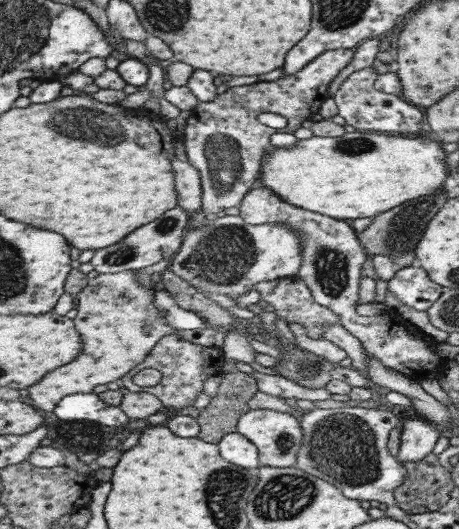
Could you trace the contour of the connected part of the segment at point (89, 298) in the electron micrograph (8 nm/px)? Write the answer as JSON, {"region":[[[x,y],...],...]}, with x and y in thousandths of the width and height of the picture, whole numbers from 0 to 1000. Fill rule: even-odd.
{"region":[[[303,510],[214,518],[198,527],[196,539],[170,558],[163,599],[168,622],[185,639],[185,665],[176,665],[168,684],[120,699],[107,715],[59,735],[72,767],[115,779],[142,749],[200,743],[207,730],[251,722],[312,686],[355,637],[381,628],[377,616],[359,612],[359,594],[338,578],[338,552],[305,537]]]}

